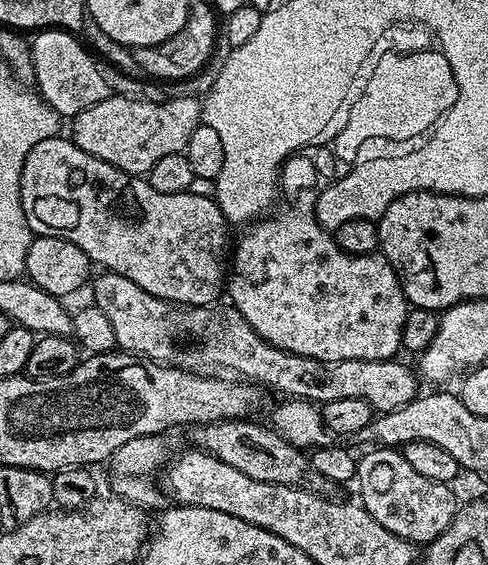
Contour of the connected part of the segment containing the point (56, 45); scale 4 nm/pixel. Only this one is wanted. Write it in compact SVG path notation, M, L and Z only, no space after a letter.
M40 29L31 36L30 46L35 90L62 117L74 117L82 113L82 109L90 109L90 105L98 105L98 101L108 98L104 92L106 80L98 74L93 52L73 32Z

